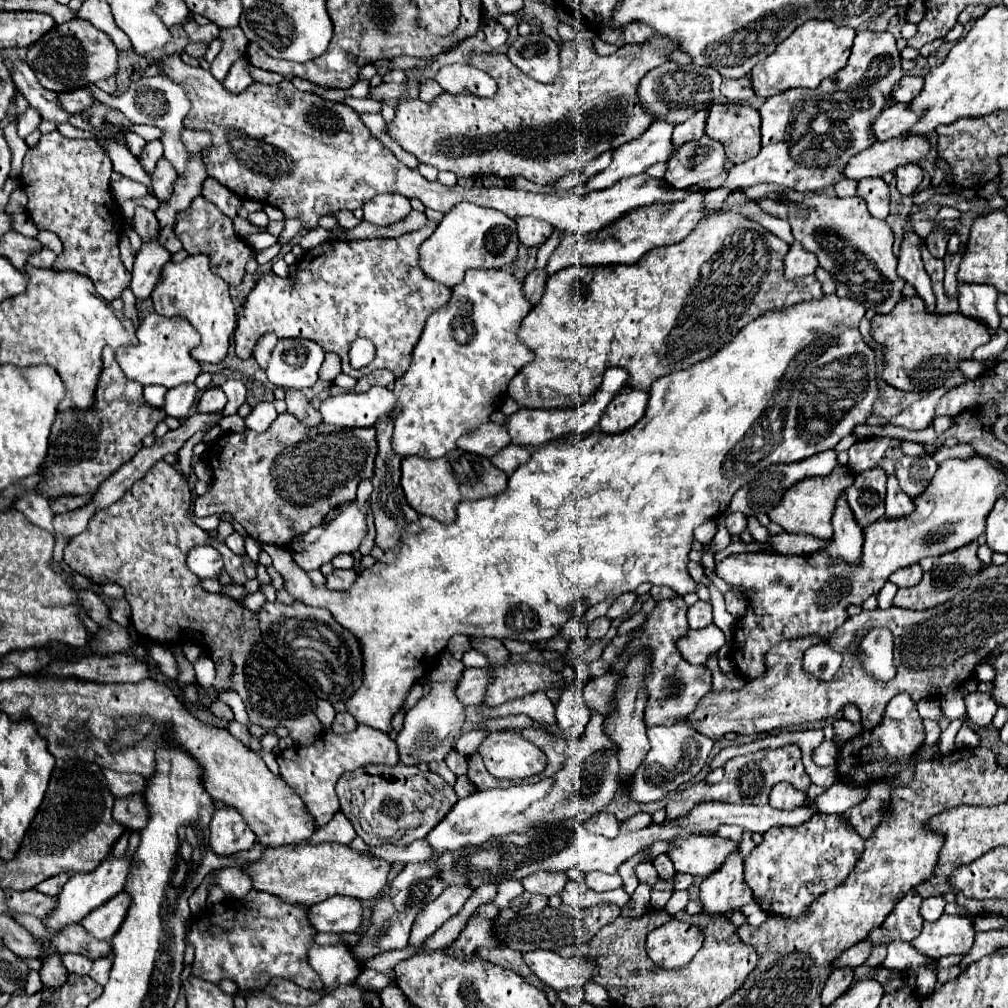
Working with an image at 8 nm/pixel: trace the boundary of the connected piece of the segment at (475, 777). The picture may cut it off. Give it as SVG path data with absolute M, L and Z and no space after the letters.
M477 754L469 756L469 774L467 774L467 776L473 780L473 784L477 786L477 790L507 788L507 786L515 784L515 782L511 782L511 780L497 780L497 778L493 778L493 776L487 772L487 768L483 766L483 760L481 760Z

